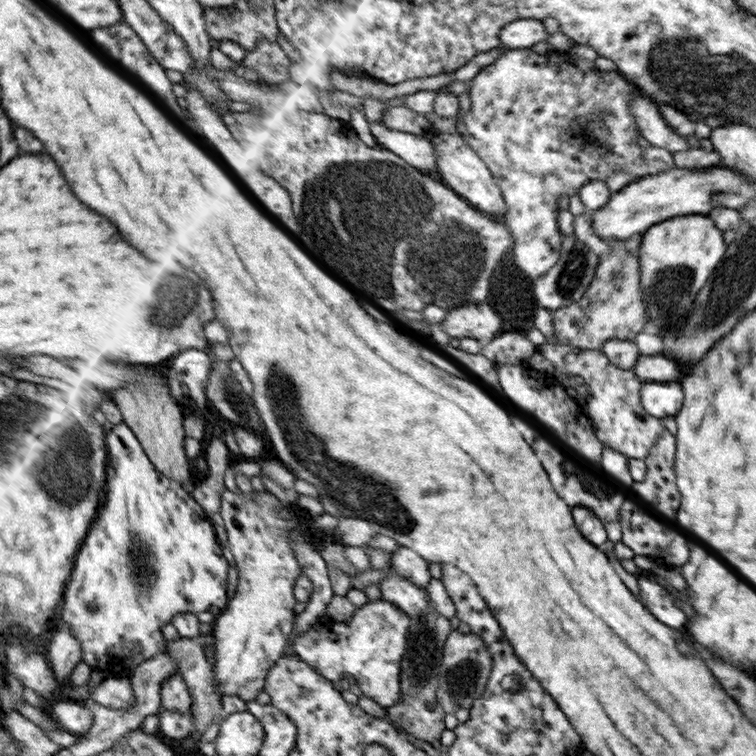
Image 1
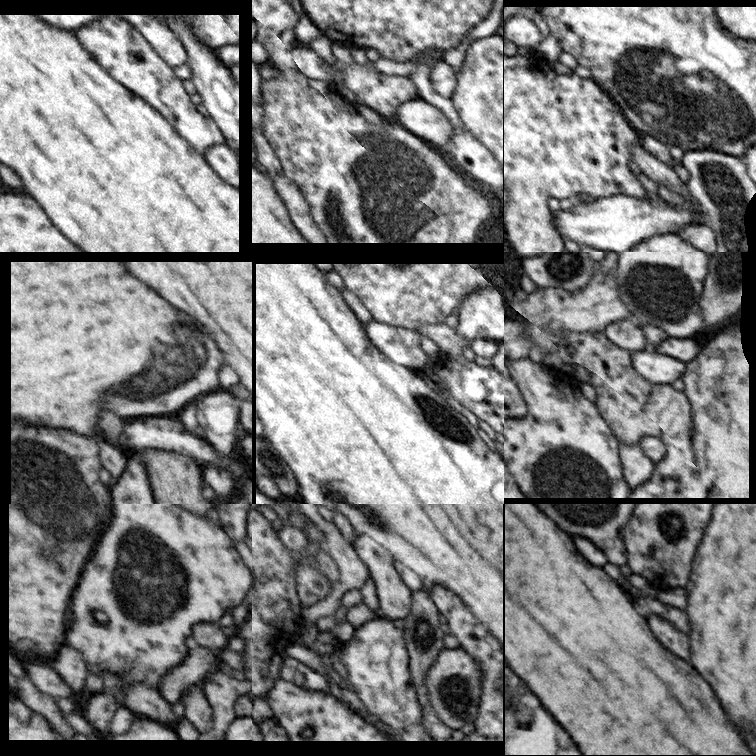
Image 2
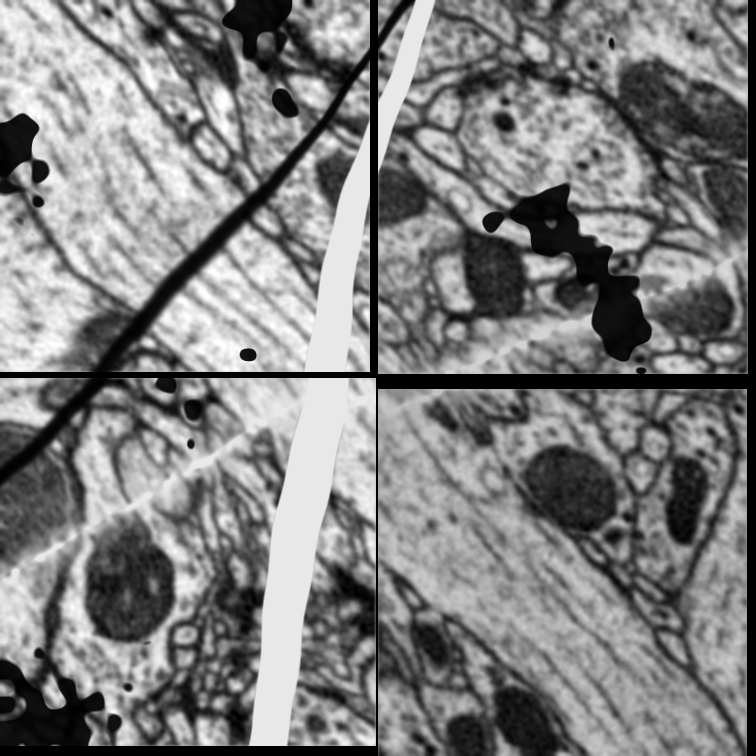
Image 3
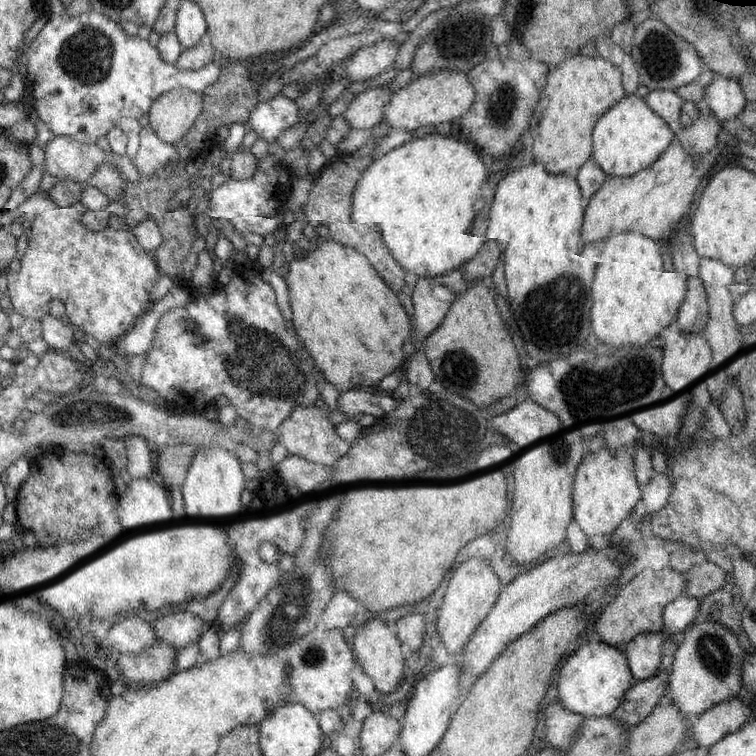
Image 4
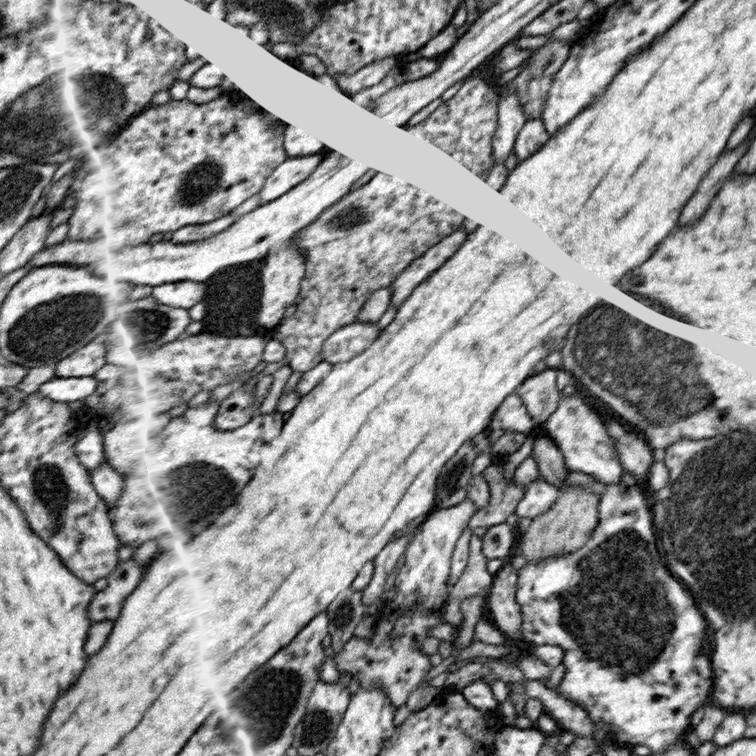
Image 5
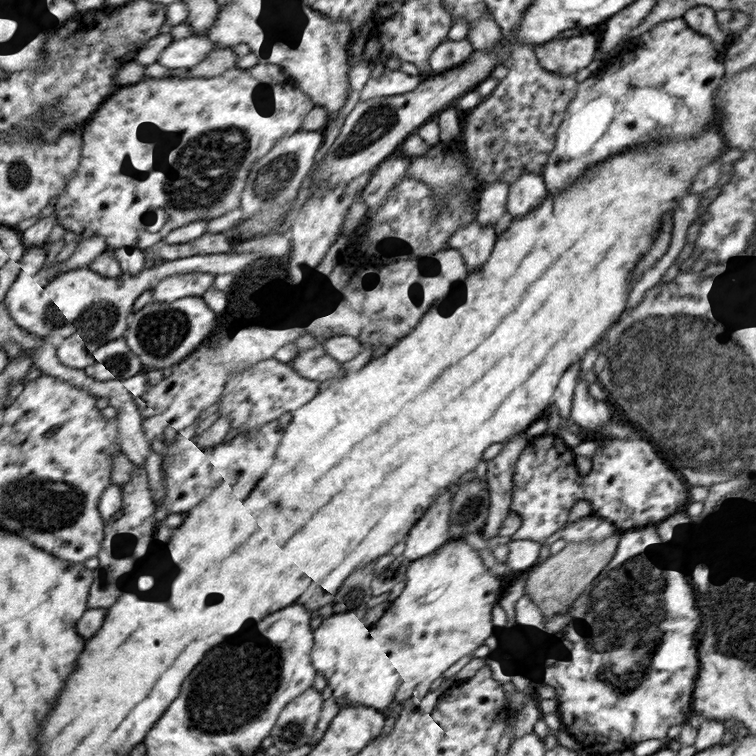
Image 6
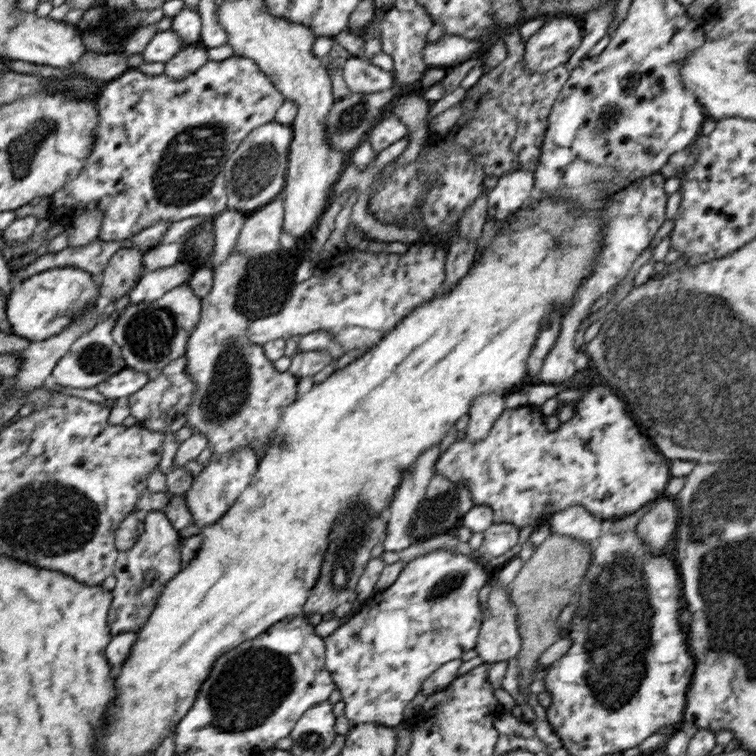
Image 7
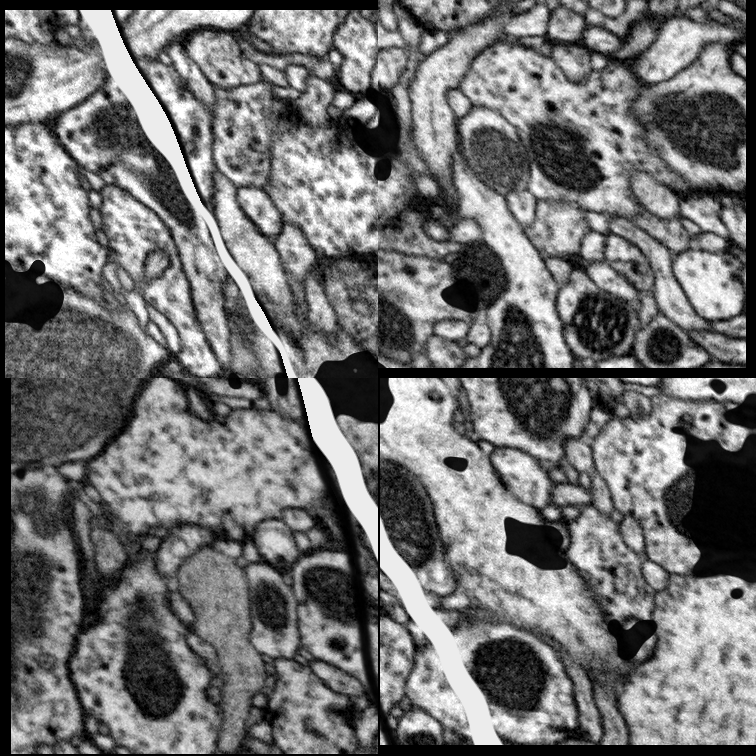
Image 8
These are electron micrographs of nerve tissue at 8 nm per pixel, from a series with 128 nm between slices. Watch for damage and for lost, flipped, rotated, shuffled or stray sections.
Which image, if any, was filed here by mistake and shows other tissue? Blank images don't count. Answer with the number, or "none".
4

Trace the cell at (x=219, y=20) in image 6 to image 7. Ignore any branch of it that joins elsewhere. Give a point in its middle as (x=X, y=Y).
(x=282, y=51)

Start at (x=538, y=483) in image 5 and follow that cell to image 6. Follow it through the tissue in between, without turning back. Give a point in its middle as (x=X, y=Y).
(x=591, y=528)

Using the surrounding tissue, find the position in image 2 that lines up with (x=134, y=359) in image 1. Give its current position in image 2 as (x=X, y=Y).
(x=149, y=410)

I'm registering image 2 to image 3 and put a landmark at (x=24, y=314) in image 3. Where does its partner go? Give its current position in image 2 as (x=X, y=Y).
(x=78, y=315)

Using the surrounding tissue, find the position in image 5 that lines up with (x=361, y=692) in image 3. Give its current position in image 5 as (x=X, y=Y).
(x=406, y=699)

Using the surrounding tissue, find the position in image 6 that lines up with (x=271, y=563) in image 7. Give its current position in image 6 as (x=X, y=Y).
(x=264, y=548)

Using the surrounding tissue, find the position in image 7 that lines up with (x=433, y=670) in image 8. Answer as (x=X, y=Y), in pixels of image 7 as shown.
(x=303, y=673)

